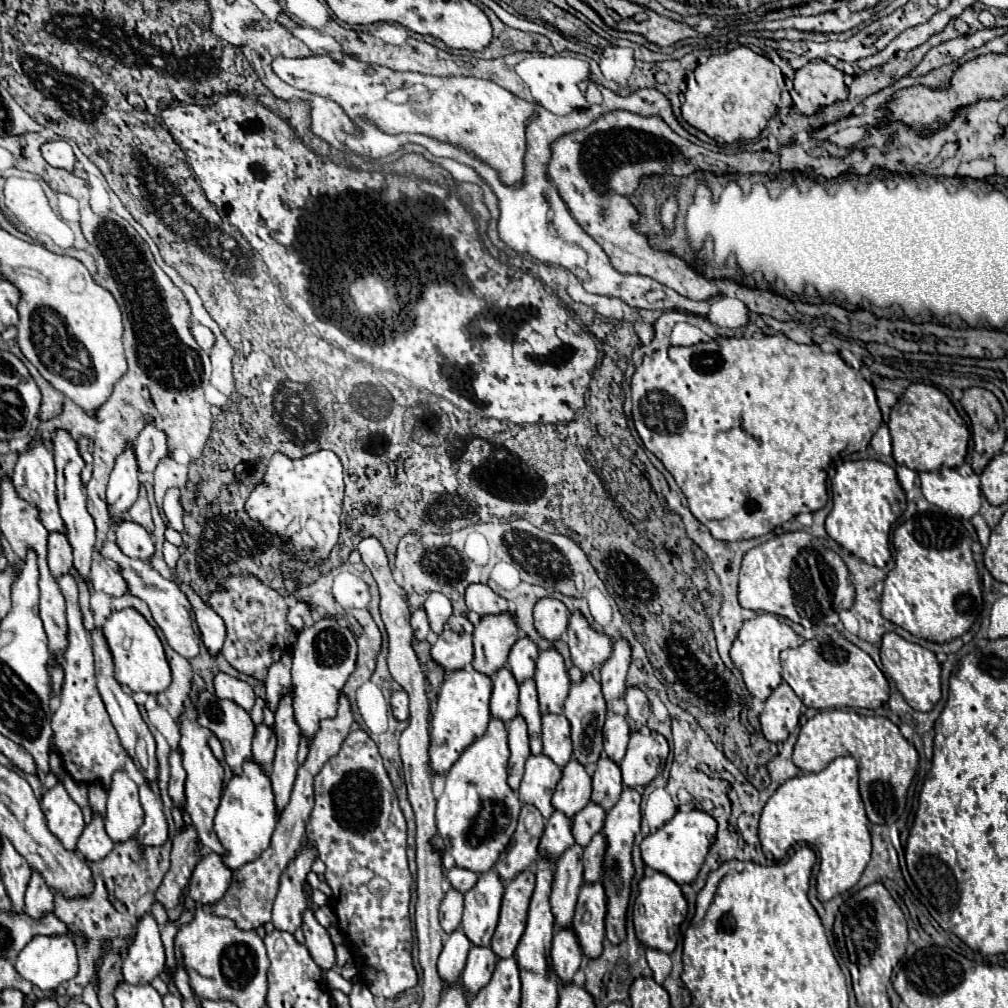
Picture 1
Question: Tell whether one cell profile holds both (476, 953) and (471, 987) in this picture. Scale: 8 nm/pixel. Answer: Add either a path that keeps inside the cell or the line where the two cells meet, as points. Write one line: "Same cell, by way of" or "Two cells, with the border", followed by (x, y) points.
Same cell, by way of (472, 965)

